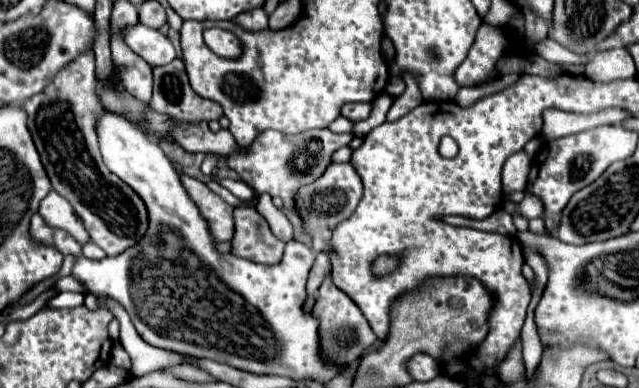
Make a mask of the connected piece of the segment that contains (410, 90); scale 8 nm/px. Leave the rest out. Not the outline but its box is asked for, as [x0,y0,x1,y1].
[388,78,422,122]

